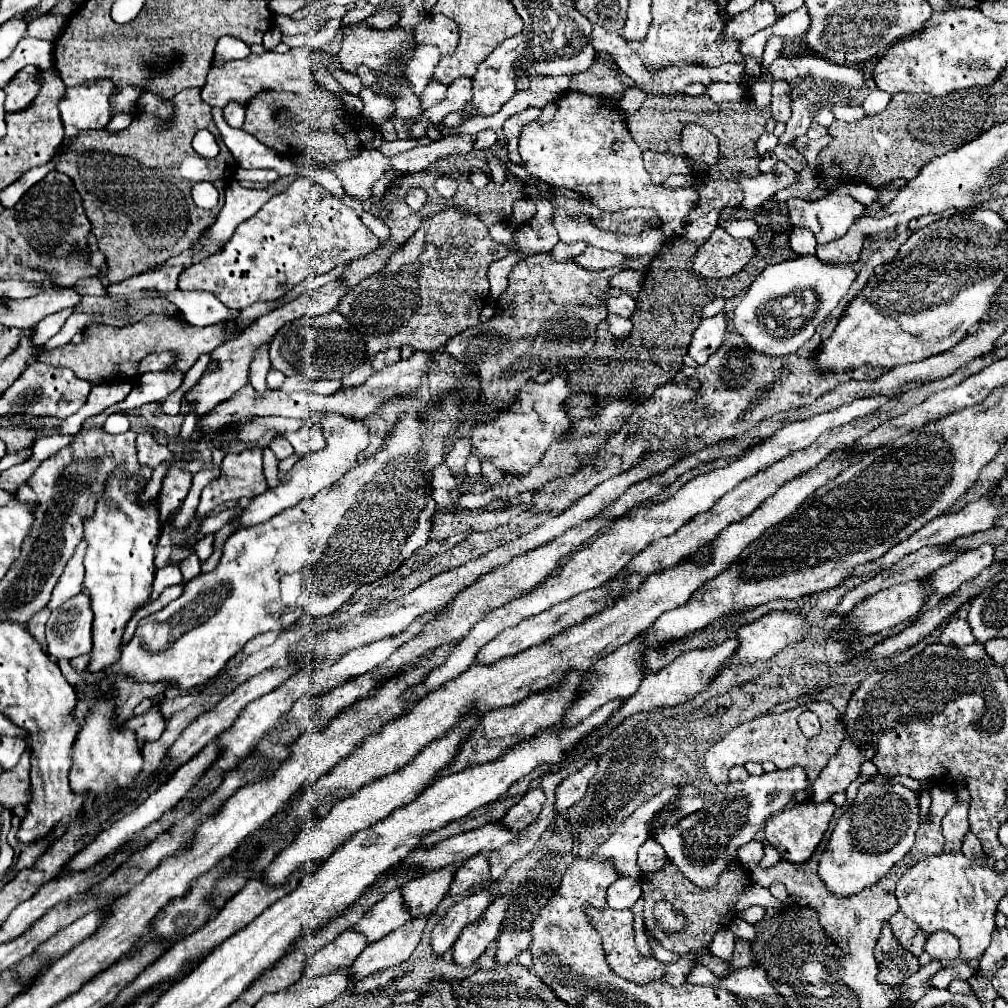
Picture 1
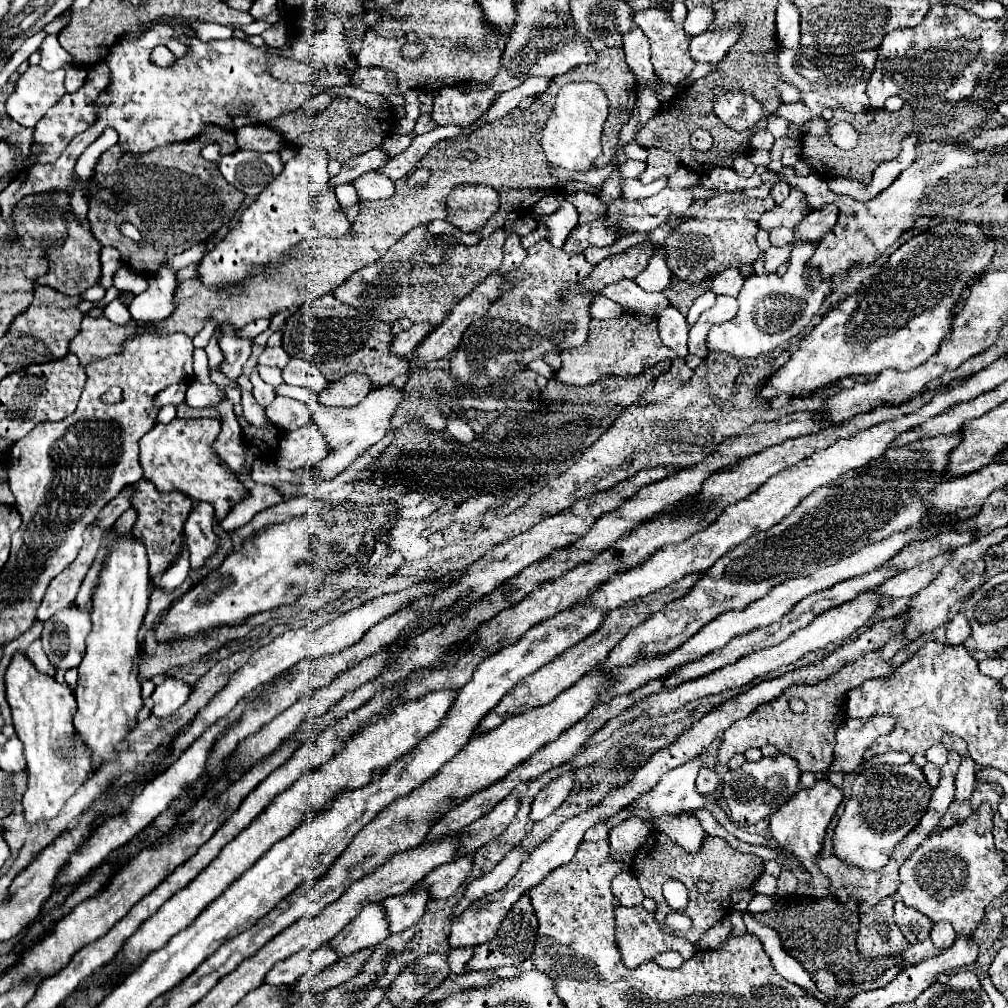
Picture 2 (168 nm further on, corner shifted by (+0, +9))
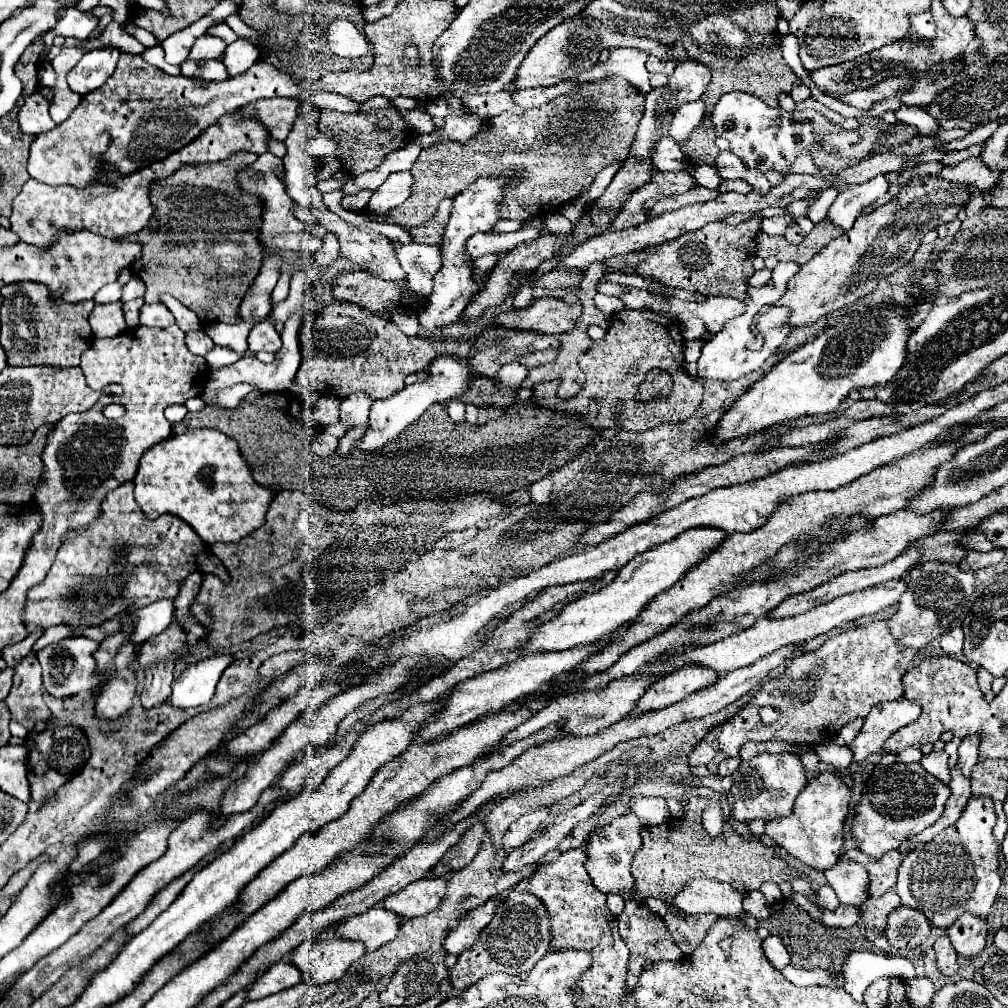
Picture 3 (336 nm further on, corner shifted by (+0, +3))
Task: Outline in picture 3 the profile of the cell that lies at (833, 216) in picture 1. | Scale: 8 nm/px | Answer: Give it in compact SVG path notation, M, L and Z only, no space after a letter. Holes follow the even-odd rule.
M720 151L714 163L718 175L722 179L732 179L732 181L746 181L750 187L754 187L754 192L764 195L770 189L770 181L766 177L760 177L757 169L746 169L742 161L730 151Z

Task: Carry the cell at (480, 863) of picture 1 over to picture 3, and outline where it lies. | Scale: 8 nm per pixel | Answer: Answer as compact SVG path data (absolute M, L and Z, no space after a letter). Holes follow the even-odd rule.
M424 877L420 881L410 883L402 891L386 897L382 901L382 907L396 913L402 921L422 917L438 907L444 889L446 889L446 877Z

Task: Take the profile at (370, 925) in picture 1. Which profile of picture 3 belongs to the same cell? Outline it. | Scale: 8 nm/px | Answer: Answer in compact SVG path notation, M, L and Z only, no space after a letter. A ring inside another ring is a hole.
M338 937L316 939L296 947L288 961L296 965L310 985L322 985L344 977L346 969L364 953L356 941L340 941Z

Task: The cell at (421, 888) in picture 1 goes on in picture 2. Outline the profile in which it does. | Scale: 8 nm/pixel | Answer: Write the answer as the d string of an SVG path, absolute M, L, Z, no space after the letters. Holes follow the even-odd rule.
M426 889L406 891L402 895L394 895L390 899L384 899L382 905L390 919L390 931L400 933L414 923L420 921L420 917L426 911L426 903L430 899L430 893Z

